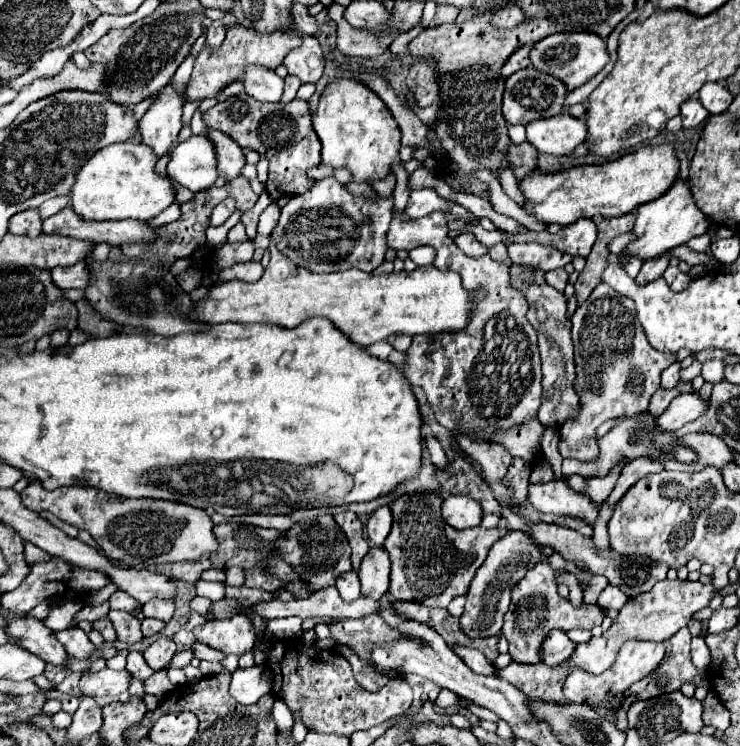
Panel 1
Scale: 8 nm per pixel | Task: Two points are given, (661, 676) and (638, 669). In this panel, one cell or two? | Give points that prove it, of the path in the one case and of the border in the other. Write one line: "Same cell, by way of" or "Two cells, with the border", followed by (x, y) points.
Two cells, with the border (650, 674), (652, 673), (652, 671), (654, 671), (654, 669), (656, 669), (656, 667), (662, 662), (662, 659), (664, 658), (665, 647), (663, 642)

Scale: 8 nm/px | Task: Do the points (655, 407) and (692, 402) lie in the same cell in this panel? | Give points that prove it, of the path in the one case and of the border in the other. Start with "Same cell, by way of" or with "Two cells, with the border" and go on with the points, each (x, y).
Two cells, with the border (658, 416), (668, 409), (672, 399), (678, 397), (681, 392)

